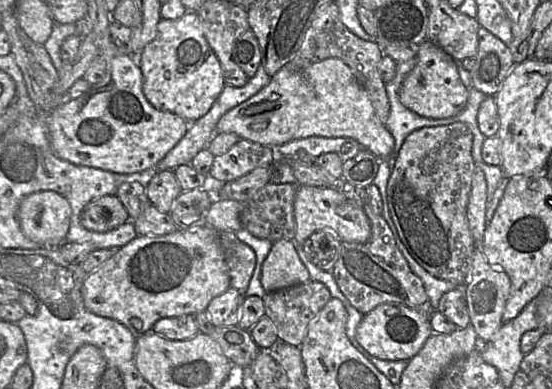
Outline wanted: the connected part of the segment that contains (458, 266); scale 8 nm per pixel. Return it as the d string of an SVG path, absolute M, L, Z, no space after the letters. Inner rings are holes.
M462 122L414 130L404 140L387 184L389 210L401 241L428 273L452 283L455 288L464 287L468 281L475 250L467 219L472 178L476 169L472 143L472 132Z

